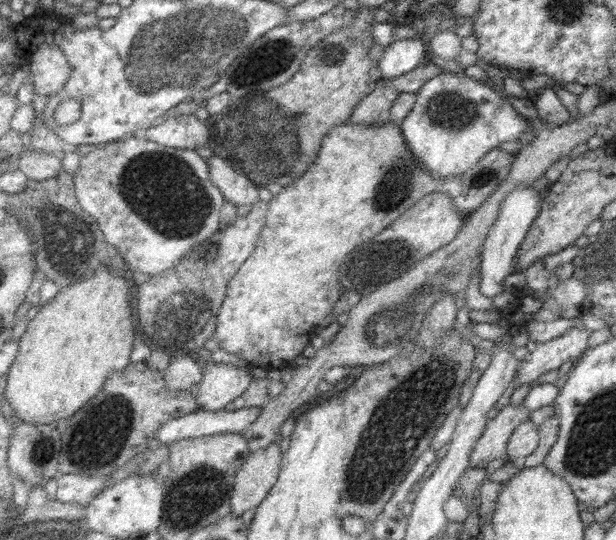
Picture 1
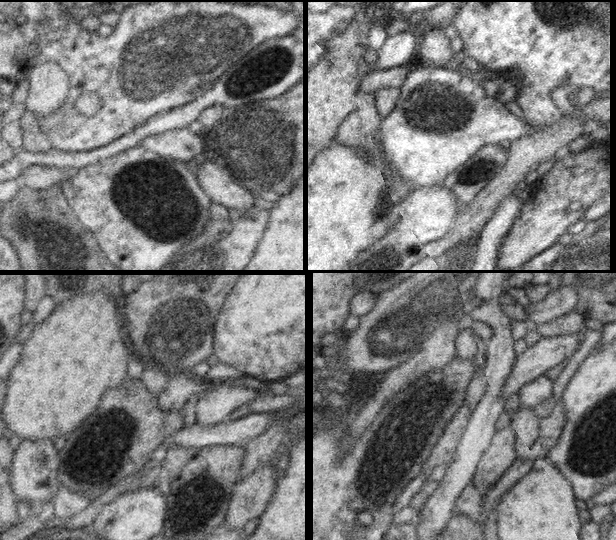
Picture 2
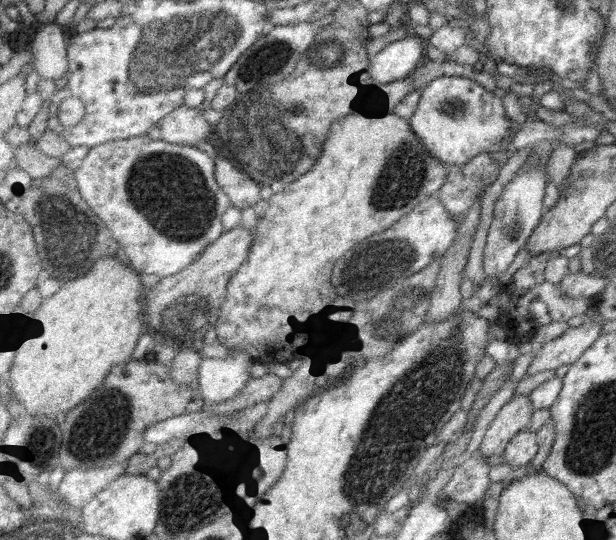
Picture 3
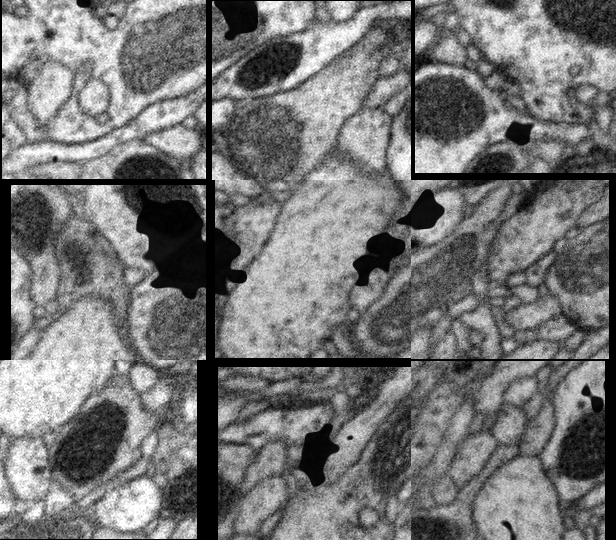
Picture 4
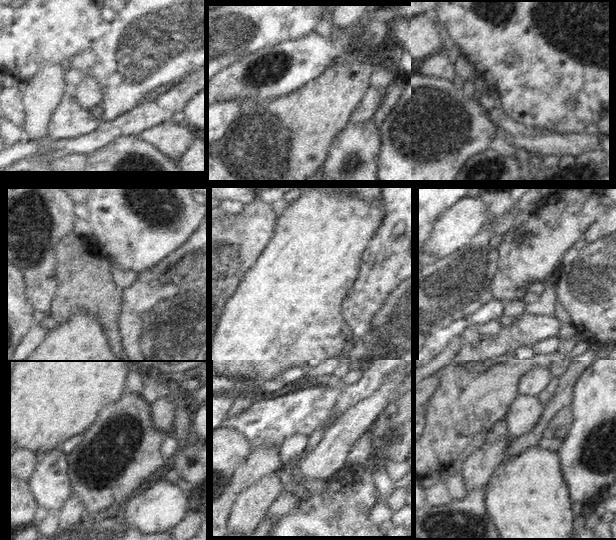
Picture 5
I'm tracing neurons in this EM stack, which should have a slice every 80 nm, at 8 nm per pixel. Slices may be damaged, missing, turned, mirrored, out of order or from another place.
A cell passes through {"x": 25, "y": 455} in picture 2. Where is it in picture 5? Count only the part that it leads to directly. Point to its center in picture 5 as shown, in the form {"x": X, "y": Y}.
{"x": 53, "y": 486}

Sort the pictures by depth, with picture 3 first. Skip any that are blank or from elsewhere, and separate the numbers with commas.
3, 1, 2, 4, 5

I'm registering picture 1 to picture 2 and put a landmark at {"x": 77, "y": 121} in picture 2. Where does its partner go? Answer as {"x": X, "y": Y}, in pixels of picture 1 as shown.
{"x": 80, "y": 114}

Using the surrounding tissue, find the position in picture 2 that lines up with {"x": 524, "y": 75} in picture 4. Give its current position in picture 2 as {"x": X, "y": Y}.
{"x": 512, "y": 79}

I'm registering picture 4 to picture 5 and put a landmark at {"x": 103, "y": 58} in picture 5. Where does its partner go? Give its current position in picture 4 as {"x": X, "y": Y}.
{"x": 107, "y": 65}

